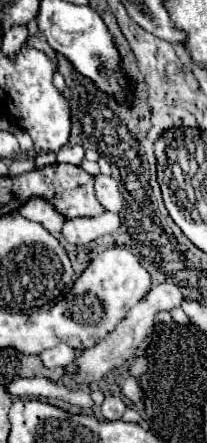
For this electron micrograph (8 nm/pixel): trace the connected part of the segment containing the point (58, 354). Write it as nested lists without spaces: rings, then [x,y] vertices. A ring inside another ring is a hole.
[[[58,343],[56,347],[42,351],[40,357],[42,357],[42,363],[48,369],[52,369],[52,367],[66,367],[66,365],[70,365],[74,361],[74,349],[68,347],[66,343]]]

